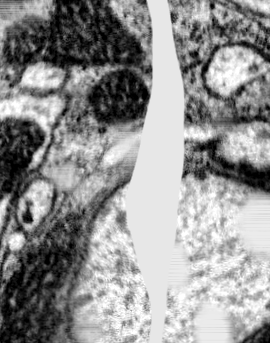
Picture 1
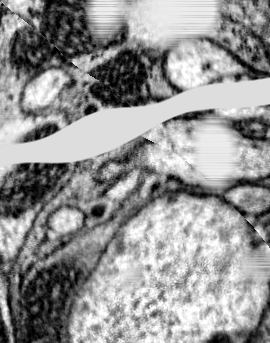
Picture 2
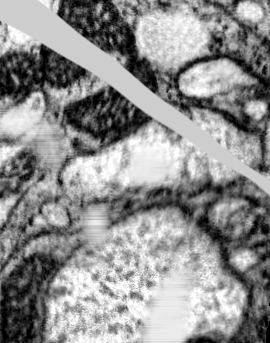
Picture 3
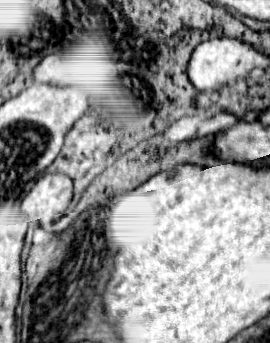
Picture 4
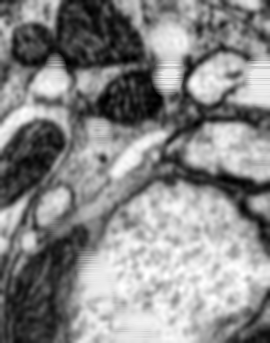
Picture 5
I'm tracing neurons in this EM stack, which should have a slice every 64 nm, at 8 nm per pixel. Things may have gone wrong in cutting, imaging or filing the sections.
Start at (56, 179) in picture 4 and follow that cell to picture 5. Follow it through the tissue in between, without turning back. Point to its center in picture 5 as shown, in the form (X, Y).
(53, 205)

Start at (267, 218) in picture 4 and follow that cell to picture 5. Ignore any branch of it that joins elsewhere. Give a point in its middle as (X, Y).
(180, 269)

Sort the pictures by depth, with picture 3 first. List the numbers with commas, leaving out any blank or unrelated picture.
3, 2, 5, 1, 4

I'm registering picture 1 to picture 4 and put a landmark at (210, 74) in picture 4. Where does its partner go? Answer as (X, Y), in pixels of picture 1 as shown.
(231, 74)

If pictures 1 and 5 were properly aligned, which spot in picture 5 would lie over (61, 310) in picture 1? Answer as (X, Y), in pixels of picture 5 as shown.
(72, 310)

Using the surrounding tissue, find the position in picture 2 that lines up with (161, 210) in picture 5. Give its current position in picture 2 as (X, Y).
(169, 222)

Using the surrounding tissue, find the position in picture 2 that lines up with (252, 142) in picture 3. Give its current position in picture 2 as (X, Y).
(251, 151)

